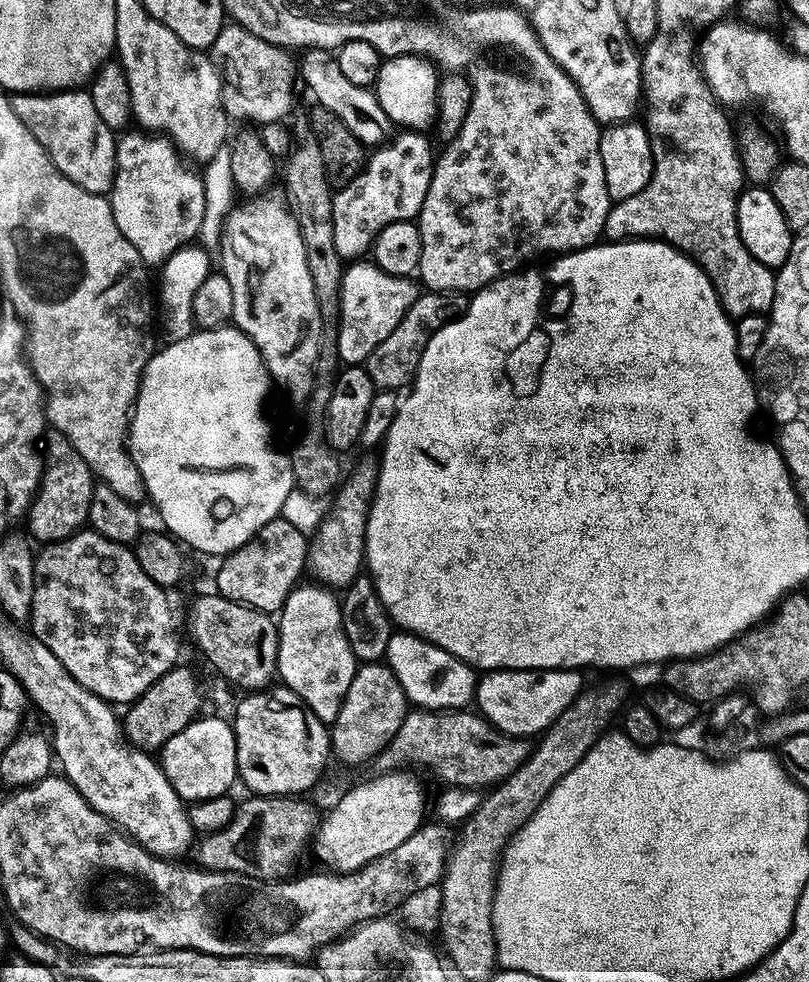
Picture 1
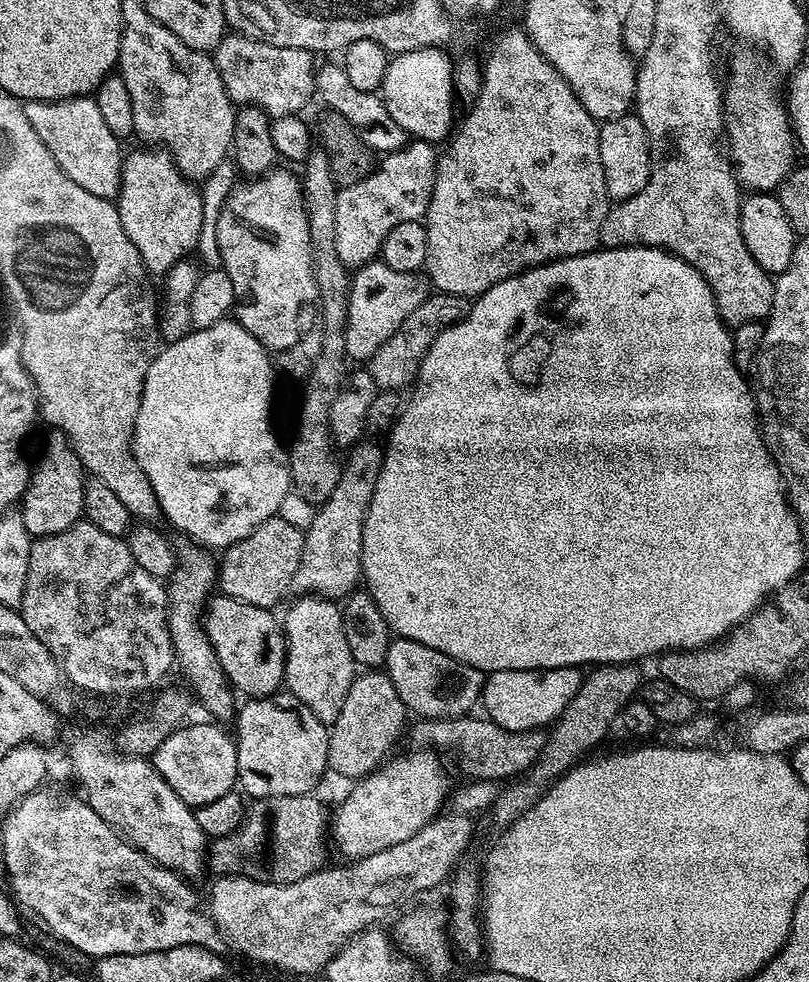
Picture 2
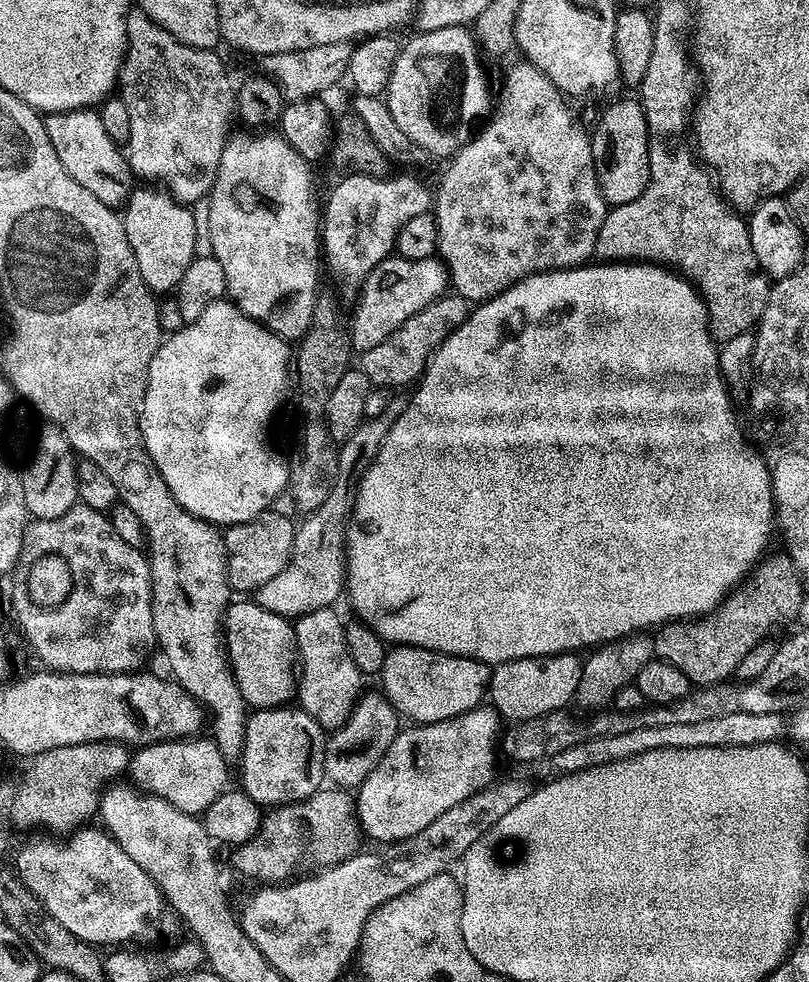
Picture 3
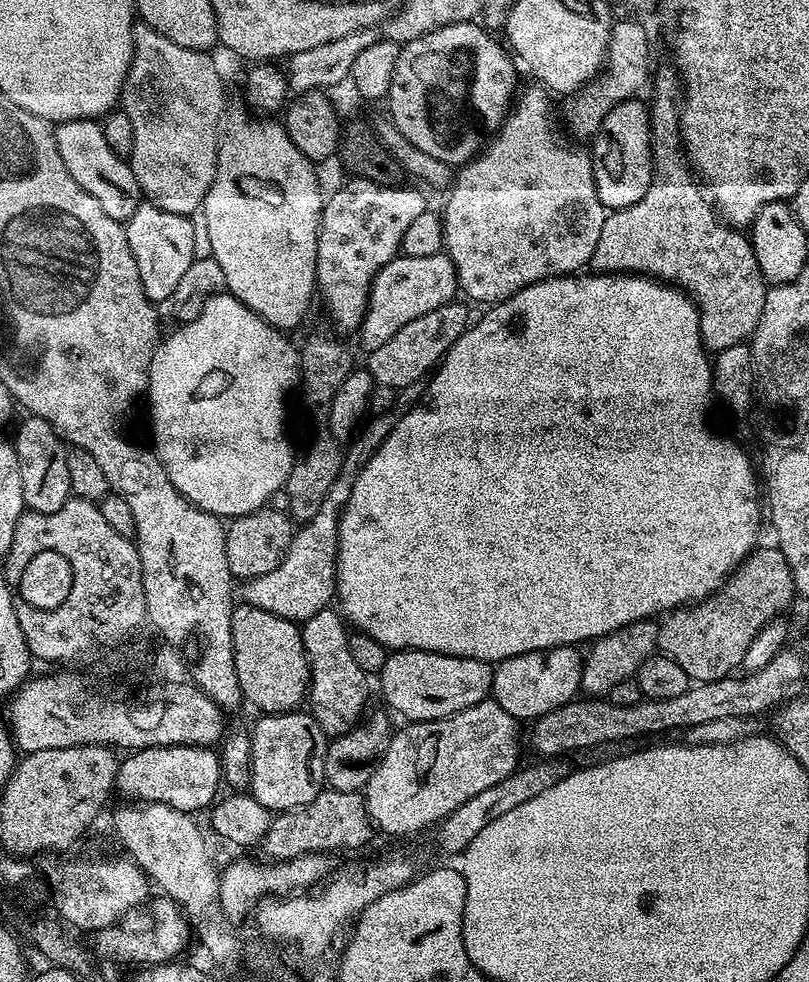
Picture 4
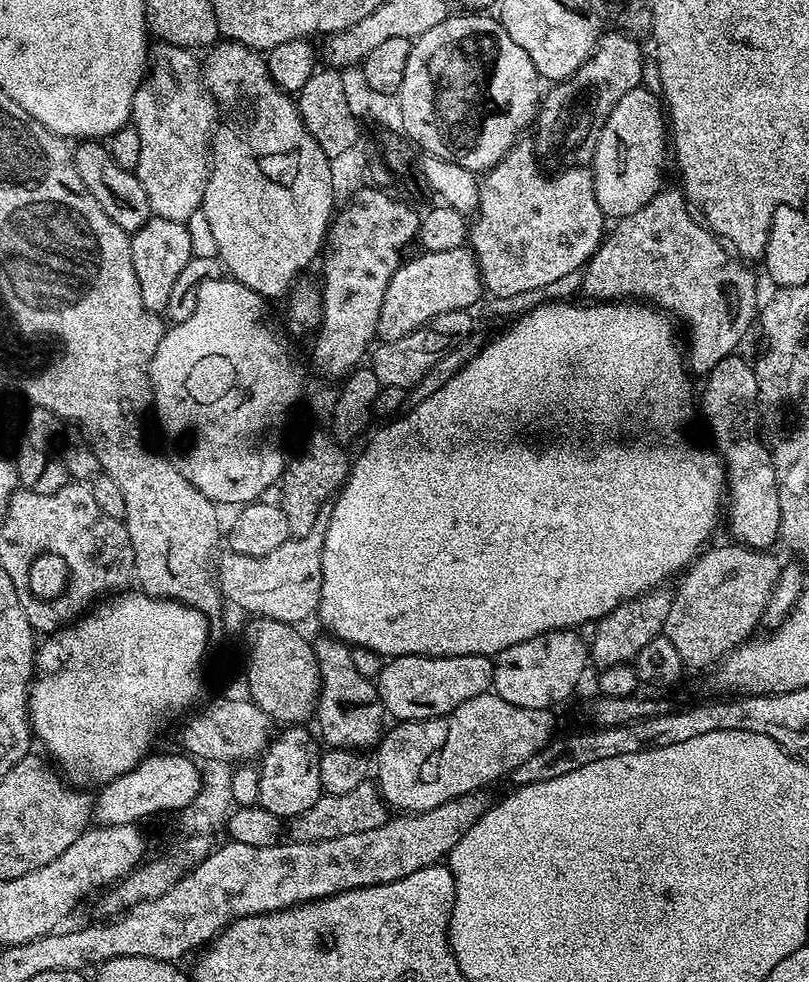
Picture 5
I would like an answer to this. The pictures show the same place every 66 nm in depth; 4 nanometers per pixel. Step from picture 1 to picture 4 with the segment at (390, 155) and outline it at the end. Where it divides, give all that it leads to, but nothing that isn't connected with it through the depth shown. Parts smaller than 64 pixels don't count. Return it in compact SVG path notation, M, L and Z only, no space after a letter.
M359 178L349 181L325 199L316 247L318 296L324 299L324 308L336 323L337 333L355 333L359 329L368 309L372 279L382 266L401 255L400 243L406 226L426 210L424 196L416 188L391 188Z

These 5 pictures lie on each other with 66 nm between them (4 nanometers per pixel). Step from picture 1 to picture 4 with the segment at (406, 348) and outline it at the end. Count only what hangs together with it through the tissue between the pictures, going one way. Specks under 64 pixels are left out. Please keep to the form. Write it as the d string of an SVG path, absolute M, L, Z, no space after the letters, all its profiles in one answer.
M459 299L451 300L449 304L438 306L438 310L430 310L430 314L422 314L422 318L414 318L414 322L406 322L406 326L402 326L402 330L398 330L394 338L389 338L382 342L382 346L371 349L367 353L366 371L372 375L373 381L397 390L411 384L420 384L470 326L467 308L469 305L460 303Z

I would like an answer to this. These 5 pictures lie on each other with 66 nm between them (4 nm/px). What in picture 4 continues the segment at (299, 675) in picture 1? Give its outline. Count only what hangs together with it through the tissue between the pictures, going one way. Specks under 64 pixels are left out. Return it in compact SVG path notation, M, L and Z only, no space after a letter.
M323 608L318 614L303 621L300 637L308 656L307 707L325 736L335 738L346 734L365 715L368 704L370 676L354 662L348 645L349 633L339 611Z

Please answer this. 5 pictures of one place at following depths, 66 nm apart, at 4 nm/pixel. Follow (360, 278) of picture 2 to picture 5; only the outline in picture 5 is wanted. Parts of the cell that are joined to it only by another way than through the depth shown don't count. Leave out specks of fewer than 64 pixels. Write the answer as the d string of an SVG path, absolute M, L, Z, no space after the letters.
M467 247L441 252L424 252L412 261L401 263L384 291L382 310L376 323L381 341L397 340L420 328L430 318L450 310L468 310L480 300L480 268Z

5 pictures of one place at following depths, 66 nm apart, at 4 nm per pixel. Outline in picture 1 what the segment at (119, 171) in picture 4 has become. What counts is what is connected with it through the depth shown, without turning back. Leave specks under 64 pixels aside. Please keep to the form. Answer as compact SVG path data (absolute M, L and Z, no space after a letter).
M87 90L63 92L17 92L11 97L14 114L38 138L48 156L82 190L103 196L111 193L116 177L116 141L113 129L98 118L94 102Z

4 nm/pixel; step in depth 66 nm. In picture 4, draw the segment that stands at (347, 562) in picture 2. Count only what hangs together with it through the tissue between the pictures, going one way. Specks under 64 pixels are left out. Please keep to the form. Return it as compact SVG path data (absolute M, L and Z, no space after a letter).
M411 384L399 389L394 406L382 414L372 416L355 433L354 439L347 445L344 452L344 461L340 467L338 478L334 482L334 486L330 486L330 494L326 494L326 498L322 502L322 510L318 510L318 514L314 514L314 518L303 521L295 529L292 541L288 544L288 550L285 552L283 560L280 561L280 565L274 570L270 570L270 574L256 576L243 585L243 603L253 604L256 608L261 608L270 614L293 622L306 621L333 603L336 595L336 551L338 550L340 513L348 505L356 476L364 469L366 462L370 462L370 458L376 453L377 446L388 437L390 430L394 430L400 417L412 411L421 399L420 384Z

